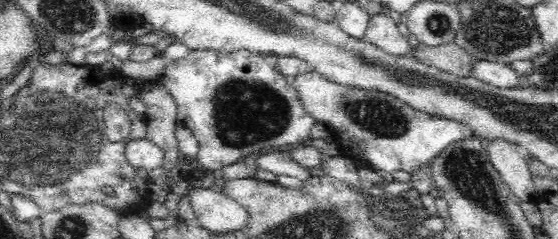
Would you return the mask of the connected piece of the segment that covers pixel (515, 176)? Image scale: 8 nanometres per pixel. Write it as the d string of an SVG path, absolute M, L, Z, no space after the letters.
M498 138L486 143L487 153L492 165L498 170L502 181L517 198L532 202L535 196L535 184L531 181L527 155L515 144Z

